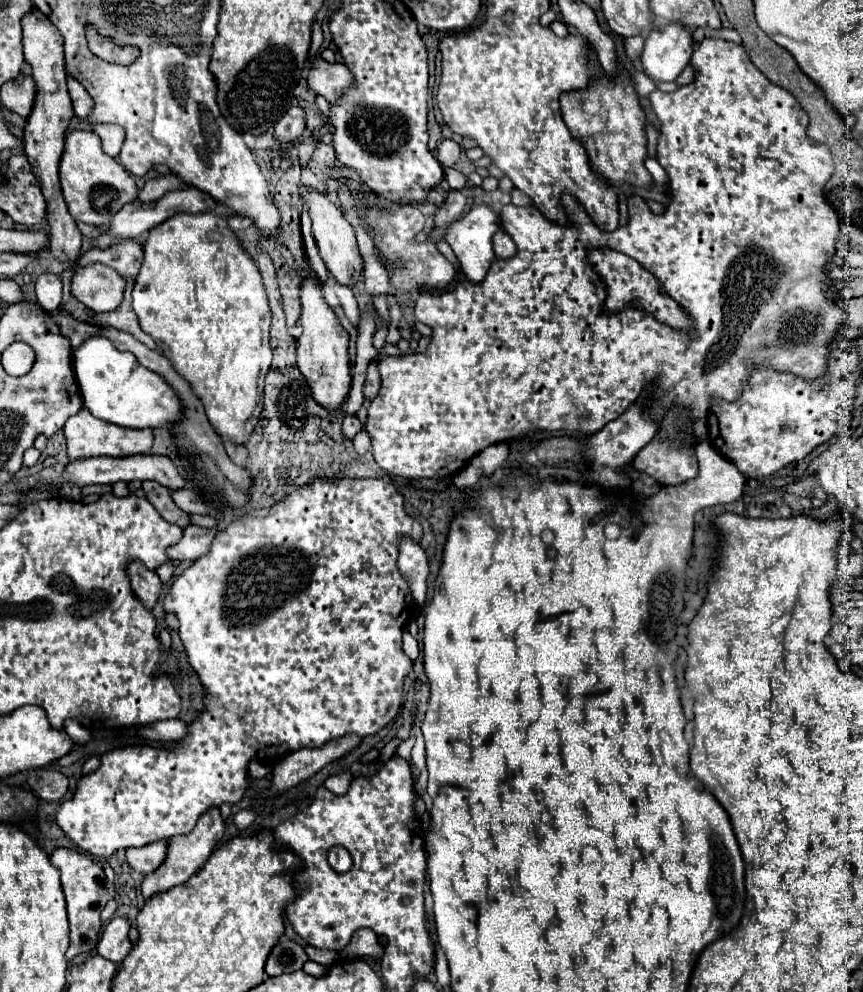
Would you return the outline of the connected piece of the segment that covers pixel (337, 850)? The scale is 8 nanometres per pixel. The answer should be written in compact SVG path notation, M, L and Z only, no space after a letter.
M342 846L330 848L330 852L328 852L328 862L330 862L330 866L332 866L338 874L344 874L344 872L348 872L348 870L352 868L352 858L350 858L348 850L342 848Z

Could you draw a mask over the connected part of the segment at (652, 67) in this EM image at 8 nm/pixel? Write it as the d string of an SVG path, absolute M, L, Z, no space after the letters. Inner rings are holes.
M668 24L660 28L662 30L652 30L644 42L642 66L644 66L644 74L654 82L668 82L668 80L676 80L680 72L688 66L692 56L692 36L686 32L682 24Z

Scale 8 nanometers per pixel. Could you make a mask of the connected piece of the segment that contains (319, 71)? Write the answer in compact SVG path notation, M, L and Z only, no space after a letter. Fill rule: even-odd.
M316 56L316 66L310 64L310 76L308 86L316 90L316 94L322 94L332 106L342 100L348 88L352 88L354 76L346 64L328 64L326 60Z

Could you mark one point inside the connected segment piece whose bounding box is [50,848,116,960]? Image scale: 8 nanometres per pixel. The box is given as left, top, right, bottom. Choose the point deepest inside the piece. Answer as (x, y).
(88, 884)

